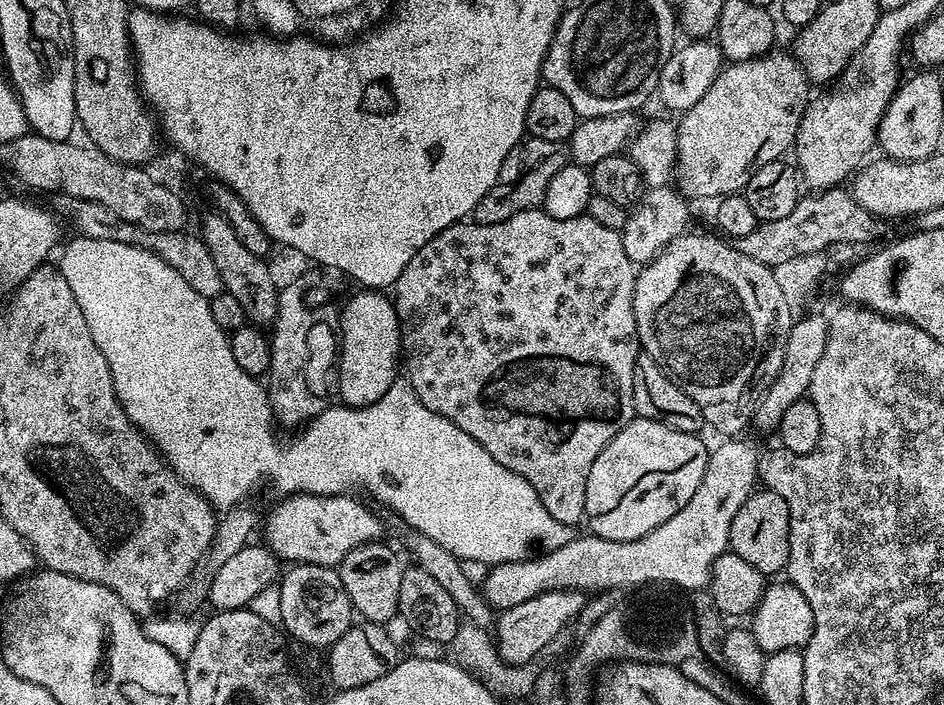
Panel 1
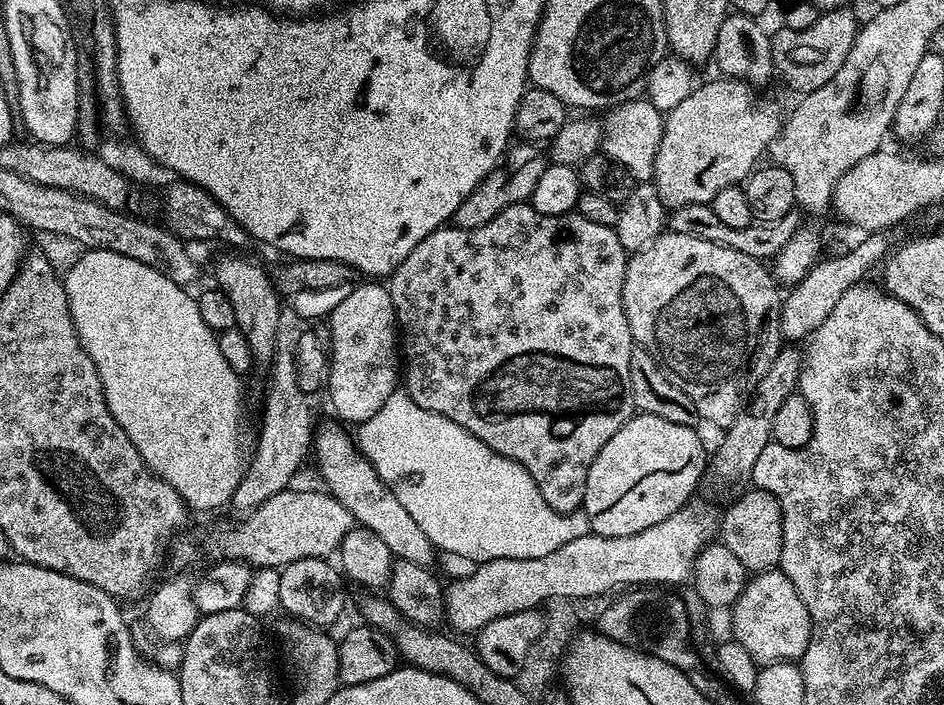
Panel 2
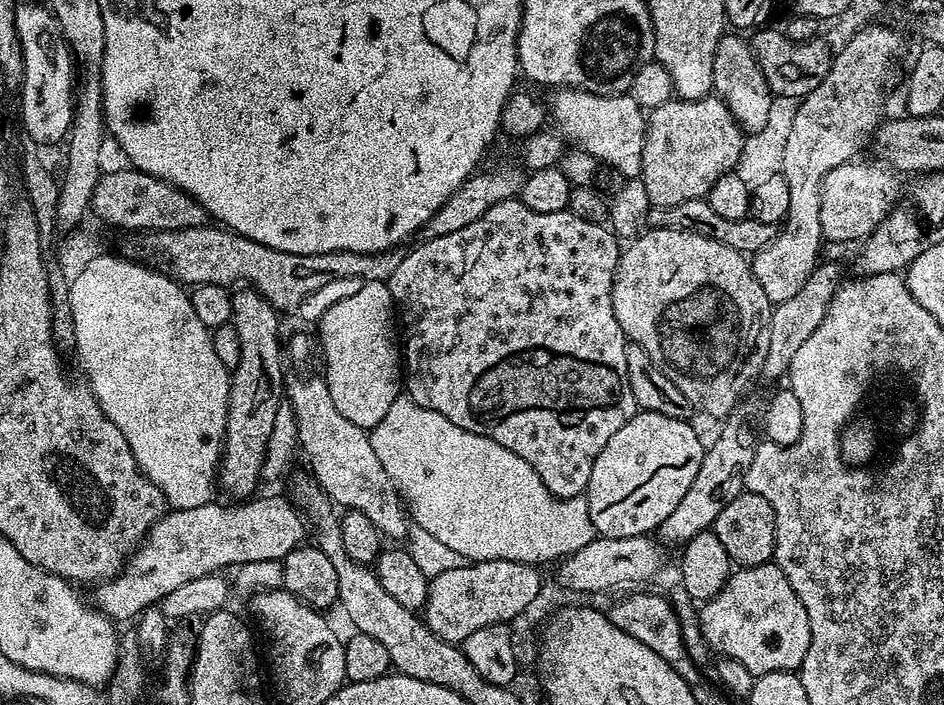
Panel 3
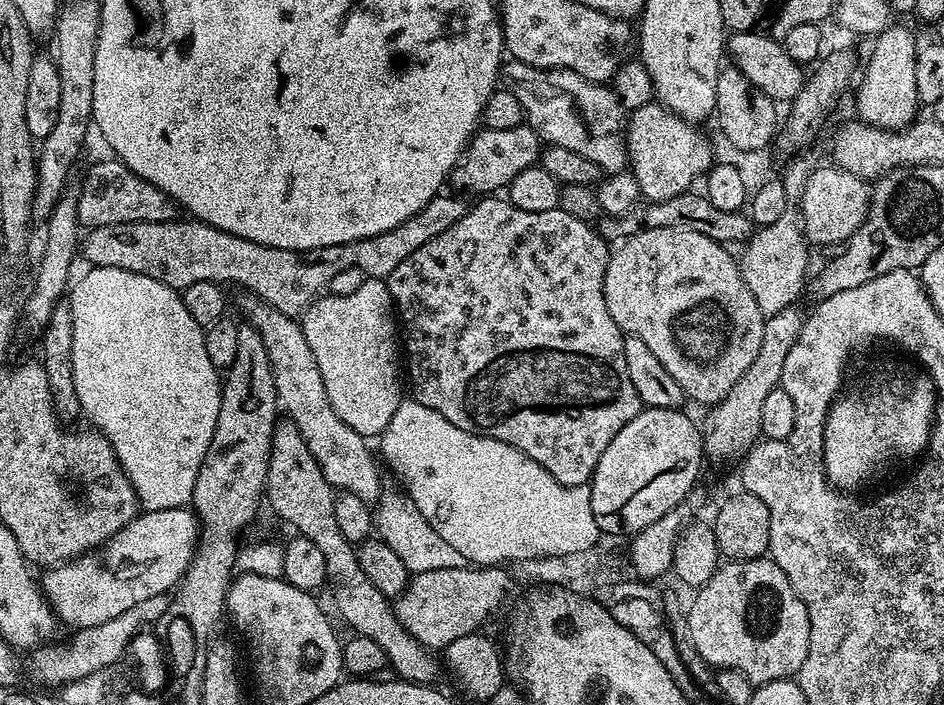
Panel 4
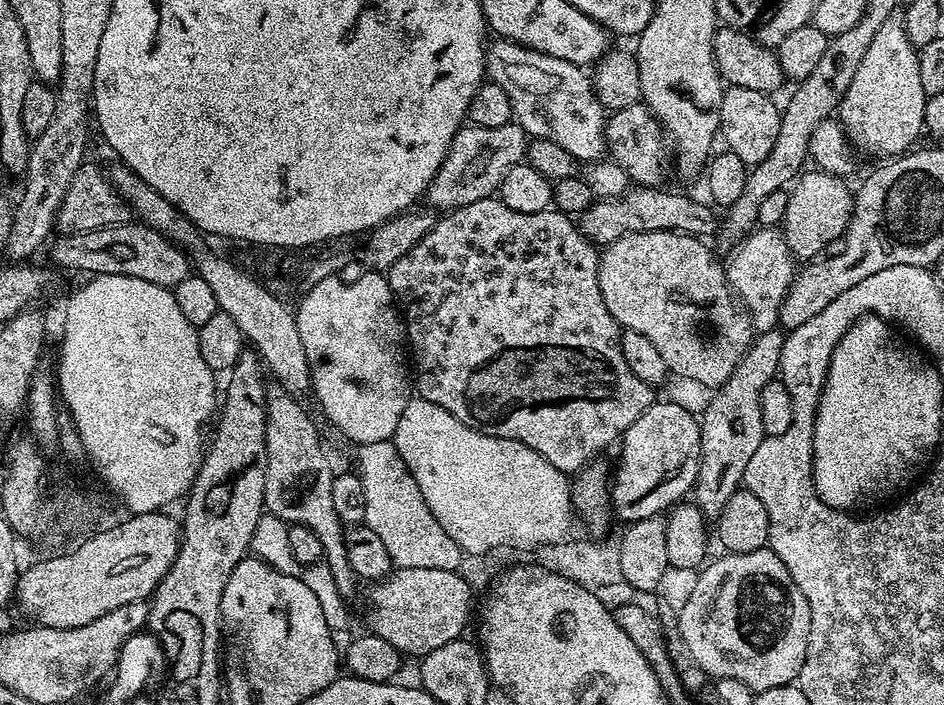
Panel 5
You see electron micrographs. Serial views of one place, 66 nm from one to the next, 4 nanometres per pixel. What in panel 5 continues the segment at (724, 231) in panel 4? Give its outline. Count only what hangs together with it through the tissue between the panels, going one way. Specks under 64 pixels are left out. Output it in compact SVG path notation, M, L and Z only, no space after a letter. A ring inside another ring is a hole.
M632 186L623 196L616 196L612 200L597 199L586 211L580 213L579 230L597 246L607 246L632 232L687 232L697 238L709 238L715 232L717 235L717 213L703 199L691 200L678 192L664 191L663 187Z

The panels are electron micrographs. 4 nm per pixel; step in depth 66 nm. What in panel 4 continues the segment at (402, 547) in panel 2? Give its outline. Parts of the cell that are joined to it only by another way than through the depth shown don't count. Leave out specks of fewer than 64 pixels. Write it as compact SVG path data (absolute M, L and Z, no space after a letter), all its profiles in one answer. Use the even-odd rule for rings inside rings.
M244 294L241 297L240 308L244 311L243 319L251 324L254 330L258 330L258 334L262 334L262 343L266 346L266 354L270 354L271 374L274 376L277 403L283 411L286 410L285 415L291 422L298 426L303 440L310 447L310 452L314 454L327 481L335 489L353 492L369 504L375 503L382 494L382 487L380 488L378 468L367 446L369 443L365 437L350 429L350 426L342 422L333 412L333 407L326 398L326 388L322 383L321 371L314 362L314 354L310 354L310 346L306 342L306 334L301 321L282 314L282 310L274 310L274 306L270 306L262 298L251 294Z

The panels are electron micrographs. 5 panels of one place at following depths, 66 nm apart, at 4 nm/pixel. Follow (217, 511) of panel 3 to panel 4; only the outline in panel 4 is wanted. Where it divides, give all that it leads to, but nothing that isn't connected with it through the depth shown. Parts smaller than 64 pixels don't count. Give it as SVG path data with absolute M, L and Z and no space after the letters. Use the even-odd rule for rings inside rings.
M188 506L141 511L121 532L112 535L99 554L80 556L47 569L44 580L42 576L42 591L53 612L72 630L102 626L102 622L118 618L146 598L171 593L196 557L201 527L195 511Z

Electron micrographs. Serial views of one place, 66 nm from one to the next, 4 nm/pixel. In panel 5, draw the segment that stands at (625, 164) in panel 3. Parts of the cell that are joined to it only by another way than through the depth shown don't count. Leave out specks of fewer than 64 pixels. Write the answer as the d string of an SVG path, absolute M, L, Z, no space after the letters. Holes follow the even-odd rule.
M496 38L486 48L486 76L491 83L502 86L506 90L506 98L510 98L512 120L522 126L529 137L537 140L558 142L562 150L570 150L570 154L578 162L591 162L605 155L604 121L606 109L596 97L596 89L579 64L562 62L562 58L550 58L550 54L542 54L530 50L526 46L516 44L512 40Z

